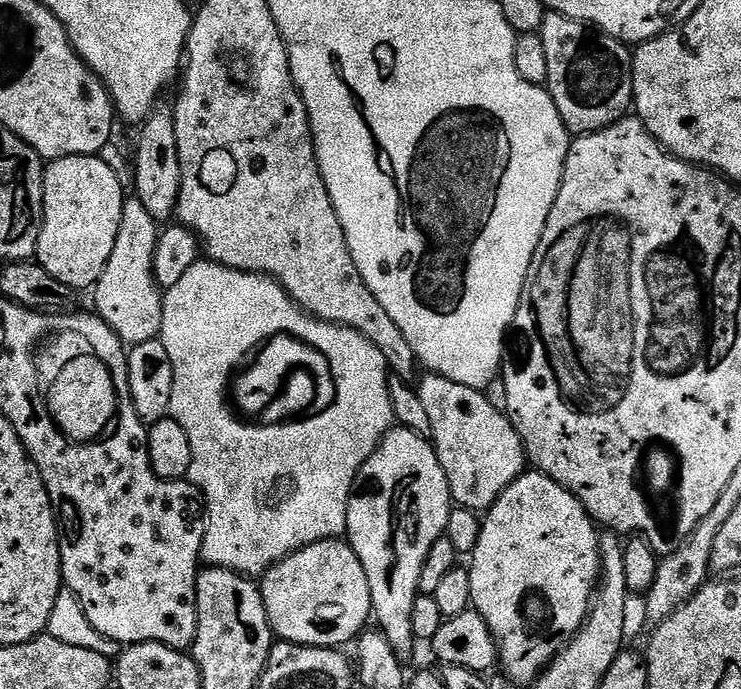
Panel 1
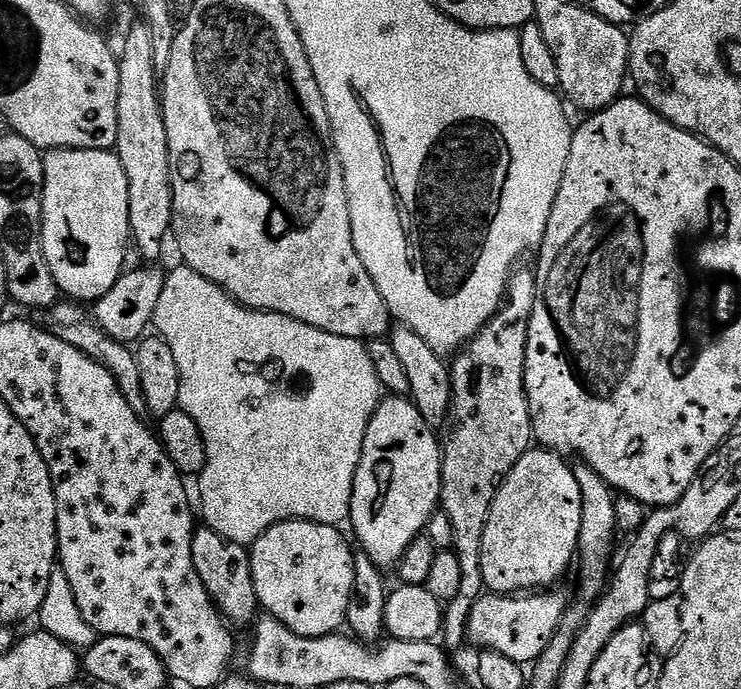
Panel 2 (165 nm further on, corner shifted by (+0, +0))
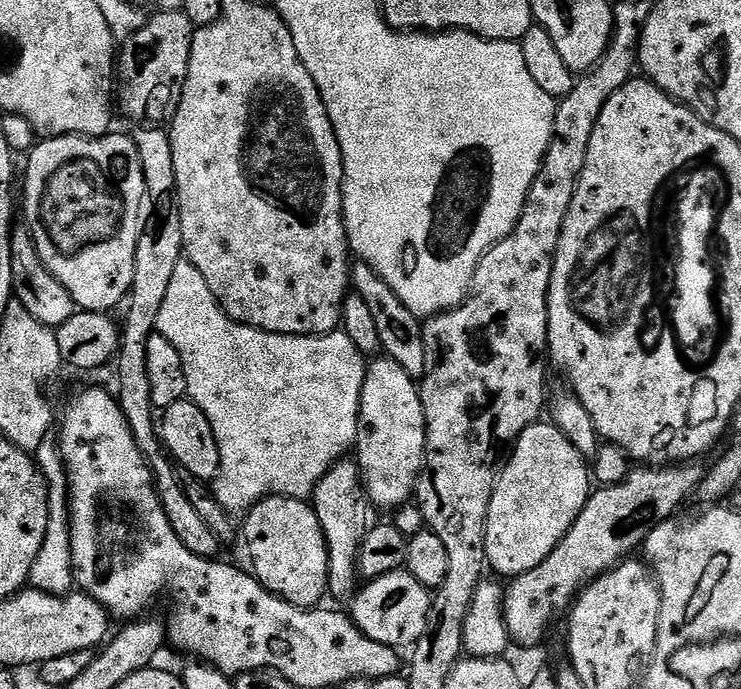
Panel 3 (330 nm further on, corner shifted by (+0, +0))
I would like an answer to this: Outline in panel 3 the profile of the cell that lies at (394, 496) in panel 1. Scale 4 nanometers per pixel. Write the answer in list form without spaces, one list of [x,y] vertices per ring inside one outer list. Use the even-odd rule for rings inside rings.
[[[373,359],[364,374],[354,459],[360,465],[364,491],[375,507],[377,504],[395,510],[413,499],[416,480],[424,465],[425,446],[426,414],[417,381],[398,362]]]

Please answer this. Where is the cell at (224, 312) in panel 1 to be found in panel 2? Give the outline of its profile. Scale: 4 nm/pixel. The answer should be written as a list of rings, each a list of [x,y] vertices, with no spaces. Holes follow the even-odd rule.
[[[179,267],[165,275],[162,298],[158,298],[156,307],[154,328],[164,339],[166,346],[170,346],[174,362],[178,362],[179,411],[194,418],[194,423],[202,432],[202,442],[206,442],[206,466],[198,477],[200,508],[204,511],[203,523],[222,534],[222,538],[245,546],[253,544],[259,536],[266,534],[266,530],[270,530],[270,526],[283,520],[309,520],[319,524],[343,525],[343,520],[345,523],[350,517],[354,478],[358,462],[362,458],[366,426],[370,426],[370,418],[382,399],[378,374],[374,374],[374,366],[370,363],[367,343],[354,338],[342,338],[338,334],[326,334],[326,330],[306,326],[306,322],[286,318],[277,312],[255,312],[252,308],[237,304],[213,280],[202,278],[202,274],[198,274],[193,268]]]

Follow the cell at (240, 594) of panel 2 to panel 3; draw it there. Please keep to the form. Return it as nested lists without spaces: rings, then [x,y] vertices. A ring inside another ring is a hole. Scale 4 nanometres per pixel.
[[[145,127],[134,132],[138,158],[142,162],[142,174],[146,182],[146,215],[144,229],[138,238],[134,254],[134,282],[128,292],[128,313],[124,316],[124,324],[122,320],[120,350],[114,357],[116,380],[120,383],[118,403],[130,426],[130,434],[134,434],[134,442],[138,442],[138,450],[142,450],[152,468],[152,483],[156,486],[156,493],[160,496],[166,518],[170,518],[170,526],[174,526],[174,534],[178,534],[178,542],[182,542],[182,546],[186,546],[186,550],[190,550],[195,556],[216,558],[221,555],[222,542],[214,534],[214,530],[206,526],[198,510],[194,510],[190,498],[186,498],[186,490],[182,490],[180,485],[177,465],[160,443],[158,416],[152,407],[150,380],[146,375],[146,342],[156,332],[158,310],[162,310],[162,298],[166,298],[174,266],[178,266],[178,262],[184,256],[184,243],[180,225],[180,204],[176,200],[172,137],[163,127]]]

